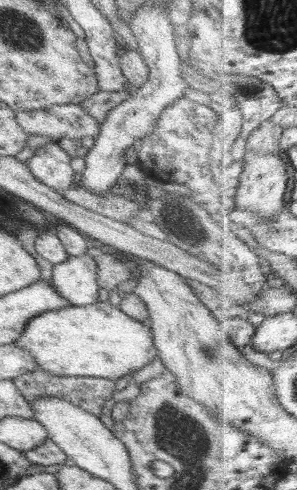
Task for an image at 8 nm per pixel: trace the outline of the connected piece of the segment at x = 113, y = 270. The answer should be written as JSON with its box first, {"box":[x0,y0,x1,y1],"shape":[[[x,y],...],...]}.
{"box":[88,248,131,290],"shape":[[[92,248],[88,251],[94,265],[96,265],[96,283],[98,288],[104,290],[116,289],[117,285],[131,279],[130,269],[124,265],[124,261],[118,261],[113,255],[102,253]]]}

